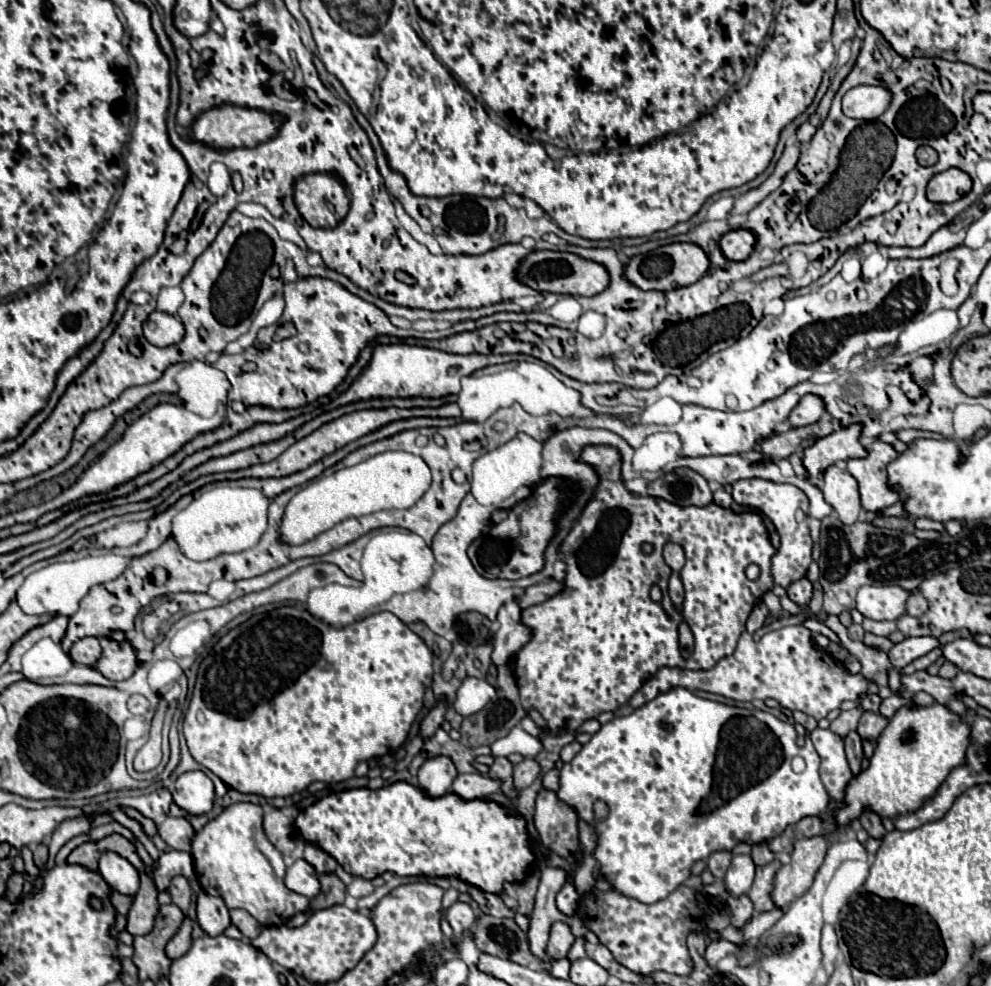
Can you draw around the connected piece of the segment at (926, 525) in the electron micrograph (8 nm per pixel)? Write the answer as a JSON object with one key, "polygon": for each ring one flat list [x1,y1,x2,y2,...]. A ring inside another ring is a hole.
{"polygon":[[921,517,915,520,915,527,921,530,934,530,942,532,945,530,945,526,941,522,937,522,926,517]]}

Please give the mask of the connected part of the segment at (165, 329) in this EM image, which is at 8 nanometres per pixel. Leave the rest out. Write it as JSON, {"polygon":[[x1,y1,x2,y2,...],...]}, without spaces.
{"polygon":[[154,311,144,321,144,337,156,347,168,347,168,345,180,343,184,335,186,335,184,323,170,313]]}

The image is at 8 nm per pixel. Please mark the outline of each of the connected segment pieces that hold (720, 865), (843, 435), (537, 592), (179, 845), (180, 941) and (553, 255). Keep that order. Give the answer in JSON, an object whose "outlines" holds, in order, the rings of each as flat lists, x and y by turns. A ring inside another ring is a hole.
{"outlines":[[[714,851,708,857,708,869,712,871,712,875,716,879,724,879,724,873,726,873,730,861,732,861,732,853,730,851]],[[852,423,848,427,842,427,828,437,822,437,816,441,812,447,804,451,804,467,810,477,822,475,830,465,836,461,844,459,856,459,856,457,866,457,866,449,860,443,862,435,862,423]],[[548,579,546,583,540,583,540,585,534,585,534,587,526,589,526,593,522,595,520,607,526,609,526,607,530,607,530,605,542,603,542,601,546,601,548,597,556,595,560,589,562,589,562,581,554,581,554,579]],[[166,817,158,823,158,835,168,843,168,847,178,851,190,851,194,837,194,827,184,817]],[[185,917,180,931,176,933,176,937,172,937,172,941,166,945,166,955,168,955,170,959,182,957,182,955,190,949,190,943,192,943,192,925,193,921,189,917]],[[532,251,528,253,518,269,516,279,540,293,564,293,564,295,596,295,608,287,608,273,602,265,582,259,574,253,560,251]]]}

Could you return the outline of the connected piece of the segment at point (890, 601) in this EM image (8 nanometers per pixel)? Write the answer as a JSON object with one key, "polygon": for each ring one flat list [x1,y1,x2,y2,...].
{"polygon":[[868,585,858,591,856,609,870,619,898,621,906,615,906,601,910,595,918,595,920,589,902,589,900,585]]}

